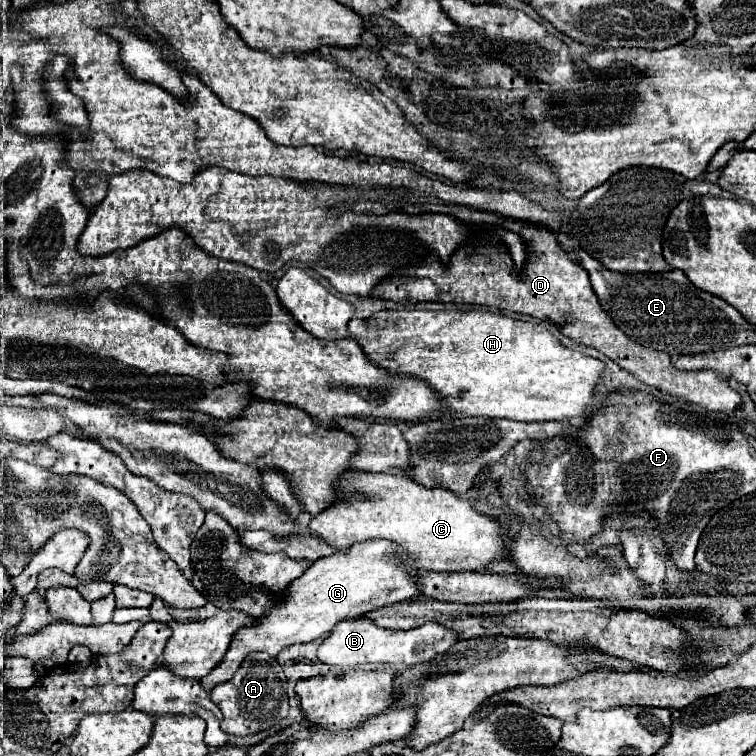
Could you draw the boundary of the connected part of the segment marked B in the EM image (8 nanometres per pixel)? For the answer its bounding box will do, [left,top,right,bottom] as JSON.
[318,619,458,667]

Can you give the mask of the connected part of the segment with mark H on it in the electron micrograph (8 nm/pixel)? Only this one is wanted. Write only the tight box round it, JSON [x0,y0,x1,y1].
[348,311,604,421]

